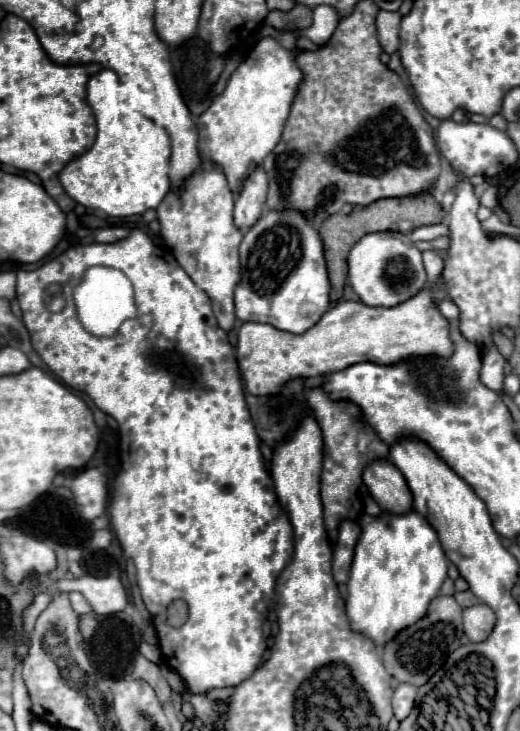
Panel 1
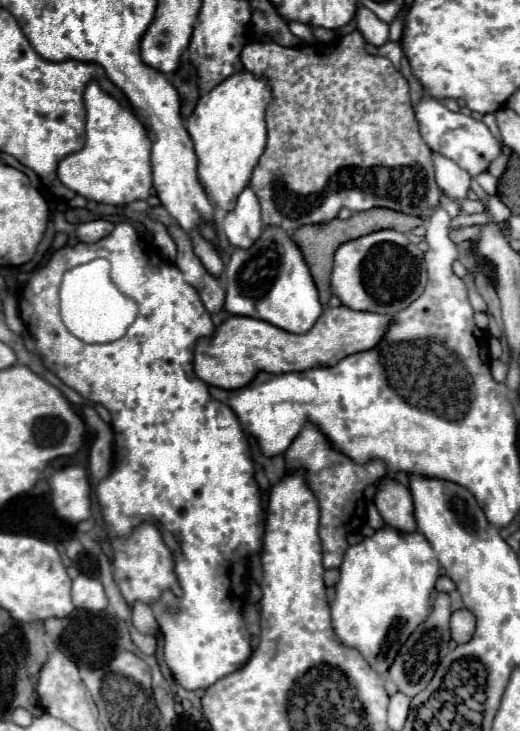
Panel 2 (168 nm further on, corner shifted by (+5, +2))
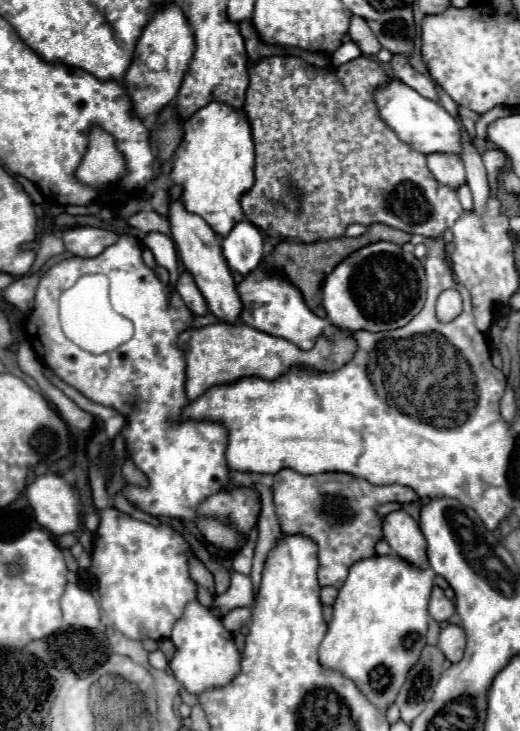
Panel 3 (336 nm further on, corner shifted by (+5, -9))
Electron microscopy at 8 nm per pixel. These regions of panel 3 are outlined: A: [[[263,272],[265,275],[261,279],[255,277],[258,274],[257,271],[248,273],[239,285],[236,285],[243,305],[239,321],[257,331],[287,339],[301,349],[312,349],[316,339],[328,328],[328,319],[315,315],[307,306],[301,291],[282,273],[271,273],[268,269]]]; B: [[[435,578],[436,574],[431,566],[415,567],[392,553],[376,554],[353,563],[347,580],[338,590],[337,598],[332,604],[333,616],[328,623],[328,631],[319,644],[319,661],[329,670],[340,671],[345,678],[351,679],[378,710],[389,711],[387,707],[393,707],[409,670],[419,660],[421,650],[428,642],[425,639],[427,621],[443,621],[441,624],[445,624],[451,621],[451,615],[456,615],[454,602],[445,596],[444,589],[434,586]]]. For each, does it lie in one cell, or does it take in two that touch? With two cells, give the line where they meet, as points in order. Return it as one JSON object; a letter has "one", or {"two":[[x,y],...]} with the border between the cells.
{"A":"one","B":{"two":[[434,586],[427,604],[427,612],[431,620]]}}

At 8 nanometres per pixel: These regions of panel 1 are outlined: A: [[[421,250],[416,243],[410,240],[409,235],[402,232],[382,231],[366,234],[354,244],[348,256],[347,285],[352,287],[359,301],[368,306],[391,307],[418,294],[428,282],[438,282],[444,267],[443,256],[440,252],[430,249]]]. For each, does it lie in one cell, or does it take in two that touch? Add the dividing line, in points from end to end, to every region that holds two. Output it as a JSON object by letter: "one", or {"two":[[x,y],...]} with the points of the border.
{"A":{"two":[[422,250],[420,252],[422,265],[428,281]]}}

